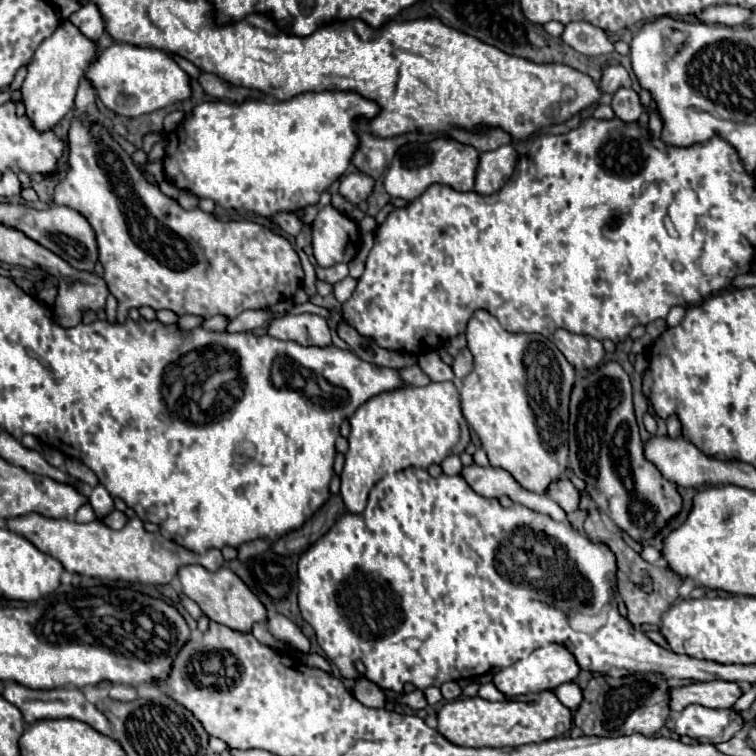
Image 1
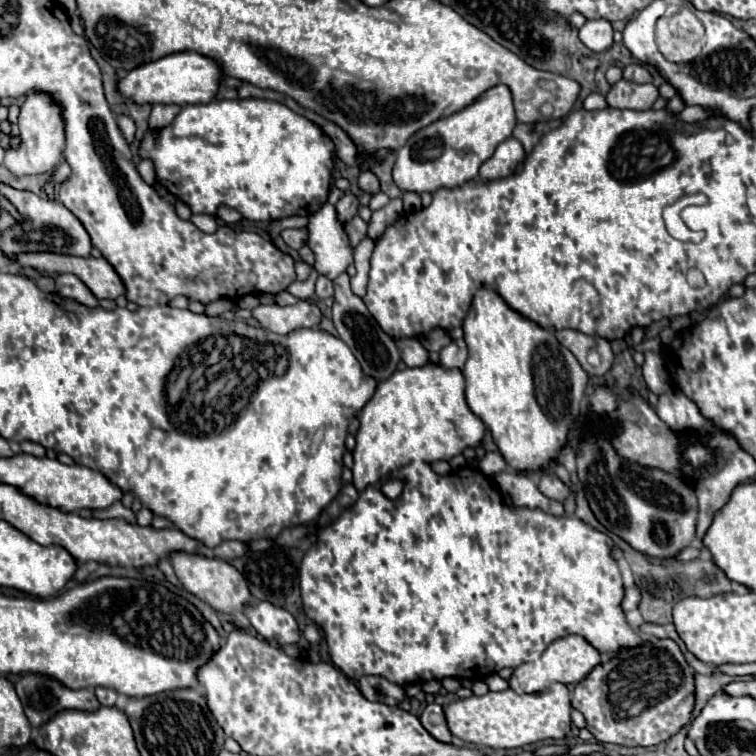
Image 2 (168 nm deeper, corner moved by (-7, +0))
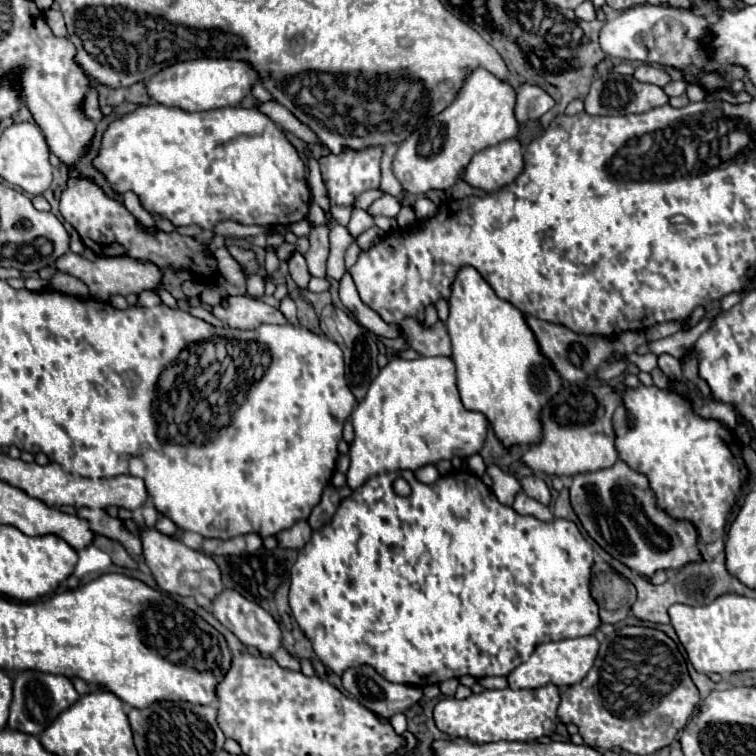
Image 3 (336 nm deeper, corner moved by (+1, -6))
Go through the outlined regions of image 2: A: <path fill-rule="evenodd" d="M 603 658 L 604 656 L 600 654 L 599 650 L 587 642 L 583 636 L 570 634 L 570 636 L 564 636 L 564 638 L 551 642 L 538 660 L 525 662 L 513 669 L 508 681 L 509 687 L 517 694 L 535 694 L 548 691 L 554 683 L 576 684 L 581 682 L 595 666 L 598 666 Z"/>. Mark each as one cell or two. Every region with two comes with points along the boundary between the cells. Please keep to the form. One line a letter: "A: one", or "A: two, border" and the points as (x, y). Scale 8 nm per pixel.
A: one

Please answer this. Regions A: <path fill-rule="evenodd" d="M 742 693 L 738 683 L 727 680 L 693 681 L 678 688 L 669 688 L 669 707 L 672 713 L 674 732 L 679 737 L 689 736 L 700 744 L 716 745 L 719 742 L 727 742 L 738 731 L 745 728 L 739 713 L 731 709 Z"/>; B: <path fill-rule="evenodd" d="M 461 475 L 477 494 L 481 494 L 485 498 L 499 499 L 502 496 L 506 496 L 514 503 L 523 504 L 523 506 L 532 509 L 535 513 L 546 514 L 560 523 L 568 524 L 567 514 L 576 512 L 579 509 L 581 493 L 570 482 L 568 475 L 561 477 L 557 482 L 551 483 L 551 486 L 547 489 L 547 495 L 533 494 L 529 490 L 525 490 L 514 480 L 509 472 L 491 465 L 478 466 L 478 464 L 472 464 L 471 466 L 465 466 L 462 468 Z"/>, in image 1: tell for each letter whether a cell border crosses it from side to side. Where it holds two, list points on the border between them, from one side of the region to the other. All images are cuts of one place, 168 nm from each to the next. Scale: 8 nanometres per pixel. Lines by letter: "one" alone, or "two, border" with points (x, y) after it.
A: two, border (730, 709), (710, 708), (694, 703), (672, 714)
B: two, border (547, 495), (557, 503), (567, 513)

